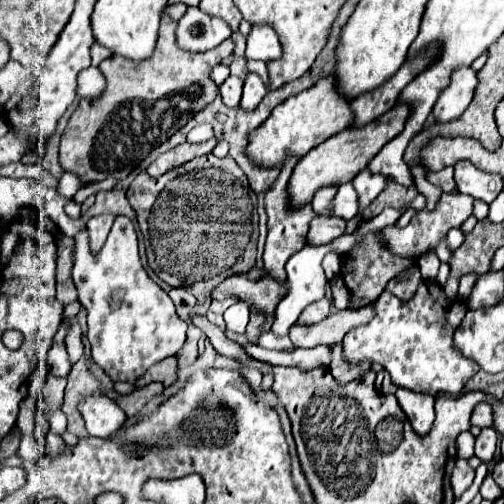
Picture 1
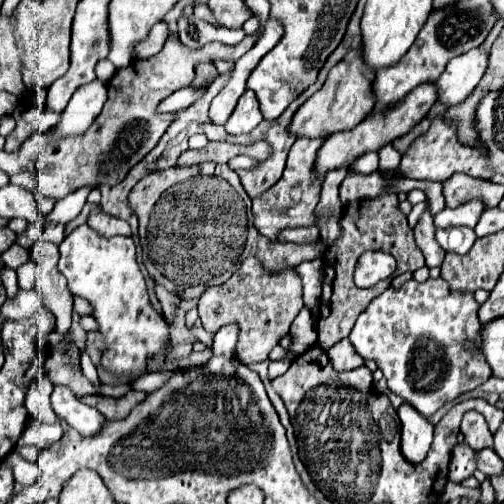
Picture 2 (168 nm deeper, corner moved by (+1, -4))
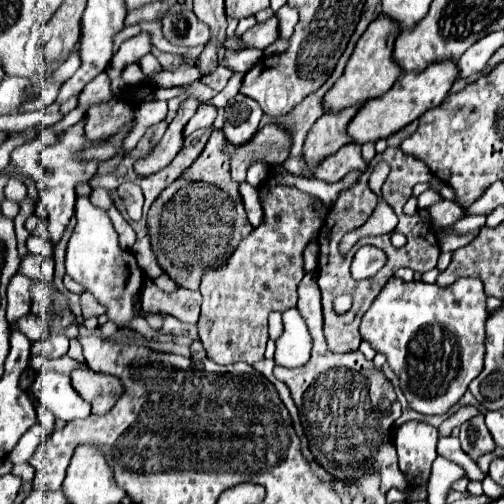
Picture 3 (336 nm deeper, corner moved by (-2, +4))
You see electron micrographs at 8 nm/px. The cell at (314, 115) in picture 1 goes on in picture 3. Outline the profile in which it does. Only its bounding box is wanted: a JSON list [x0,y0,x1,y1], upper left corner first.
[324,14,402,112]

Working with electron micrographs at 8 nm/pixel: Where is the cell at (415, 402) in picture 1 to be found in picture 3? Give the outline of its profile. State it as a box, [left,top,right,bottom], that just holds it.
[396,422,438,484]

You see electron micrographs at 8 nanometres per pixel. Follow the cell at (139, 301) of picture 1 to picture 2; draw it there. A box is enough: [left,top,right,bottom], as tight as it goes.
[59,224,169,380]

